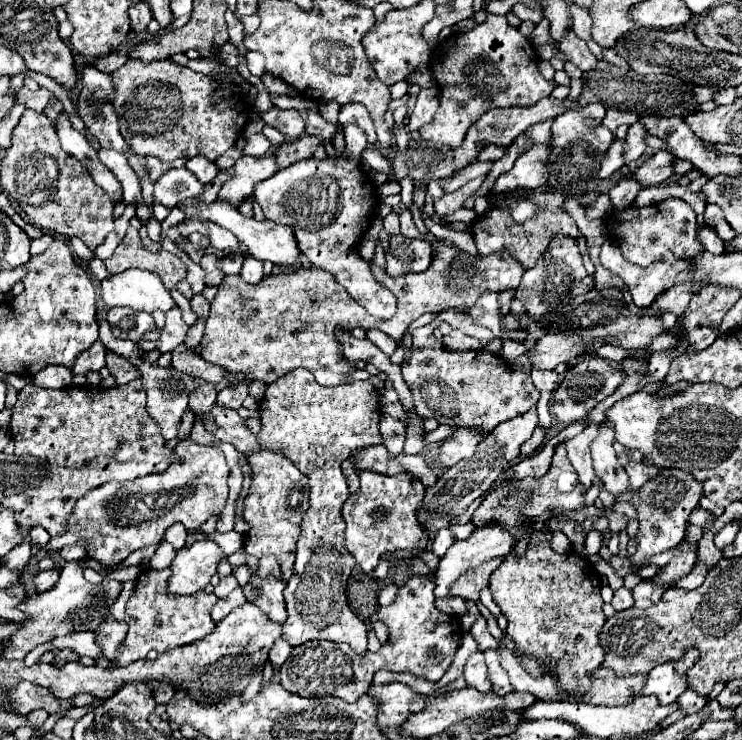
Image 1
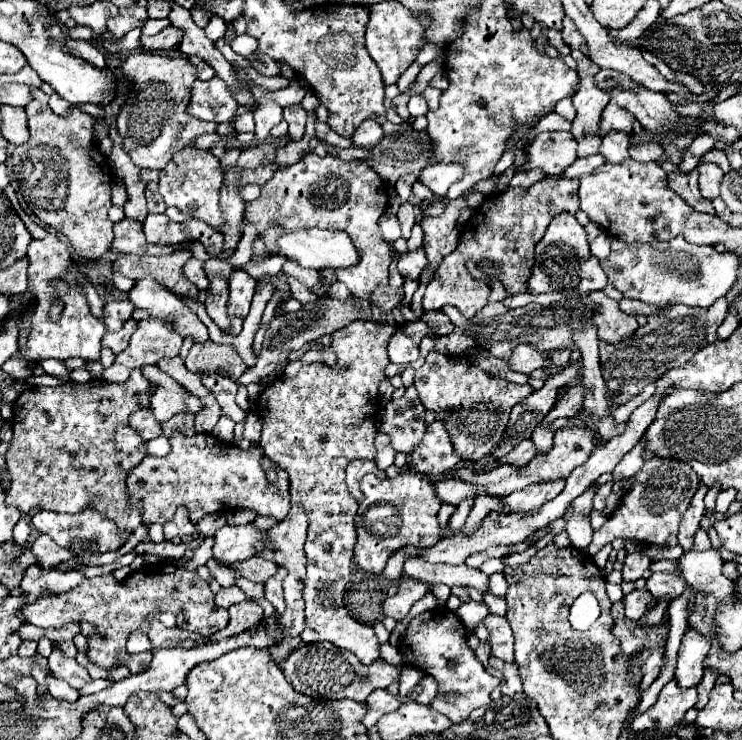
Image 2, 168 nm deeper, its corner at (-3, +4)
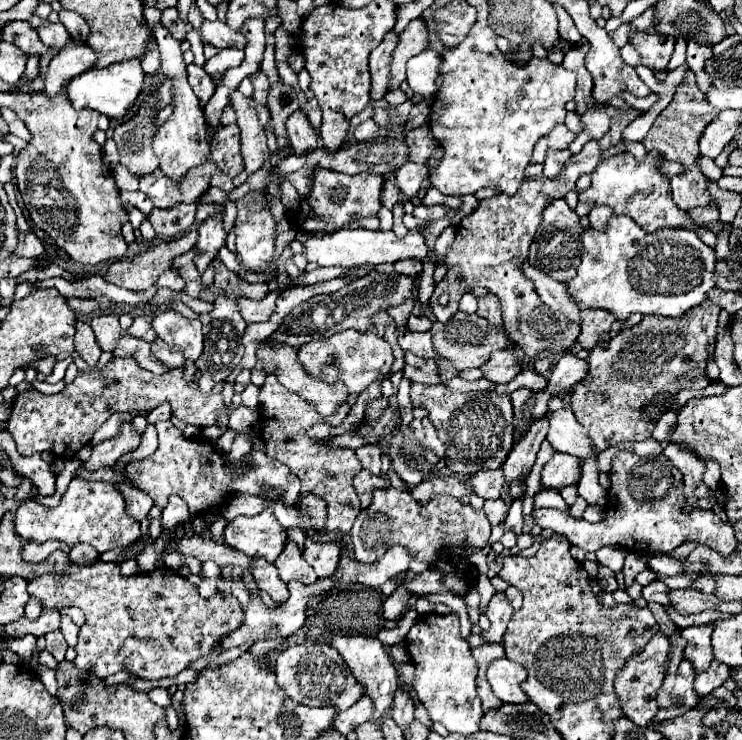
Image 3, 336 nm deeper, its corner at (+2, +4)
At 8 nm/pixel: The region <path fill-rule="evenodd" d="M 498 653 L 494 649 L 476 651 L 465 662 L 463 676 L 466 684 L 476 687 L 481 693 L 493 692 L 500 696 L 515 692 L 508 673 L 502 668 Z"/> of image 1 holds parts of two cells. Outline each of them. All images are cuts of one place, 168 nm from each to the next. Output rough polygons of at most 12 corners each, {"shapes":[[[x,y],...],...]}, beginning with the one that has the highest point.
{"shapes":[[[494,649],[483,651],[493,683],[500,696],[515,692],[508,673]],[[482,652],[466,660],[463,676],[481,693],[493,692]]]}

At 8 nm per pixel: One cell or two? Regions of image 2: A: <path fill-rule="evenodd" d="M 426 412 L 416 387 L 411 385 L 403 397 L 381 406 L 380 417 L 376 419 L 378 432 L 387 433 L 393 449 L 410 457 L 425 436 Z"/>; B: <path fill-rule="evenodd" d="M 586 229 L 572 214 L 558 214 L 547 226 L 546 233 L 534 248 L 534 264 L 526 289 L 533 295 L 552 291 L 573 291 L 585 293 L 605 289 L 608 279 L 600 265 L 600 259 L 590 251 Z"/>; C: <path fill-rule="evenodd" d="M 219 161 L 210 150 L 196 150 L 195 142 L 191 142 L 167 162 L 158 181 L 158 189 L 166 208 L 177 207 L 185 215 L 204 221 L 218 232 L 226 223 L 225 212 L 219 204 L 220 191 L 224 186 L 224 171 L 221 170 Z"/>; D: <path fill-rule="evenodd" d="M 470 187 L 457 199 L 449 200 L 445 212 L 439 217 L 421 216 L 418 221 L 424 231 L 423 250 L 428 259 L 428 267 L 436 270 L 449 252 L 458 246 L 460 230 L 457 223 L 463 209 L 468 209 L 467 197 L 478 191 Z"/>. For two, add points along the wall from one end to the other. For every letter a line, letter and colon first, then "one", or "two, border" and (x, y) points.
A: one
B: one
C: one
D: one

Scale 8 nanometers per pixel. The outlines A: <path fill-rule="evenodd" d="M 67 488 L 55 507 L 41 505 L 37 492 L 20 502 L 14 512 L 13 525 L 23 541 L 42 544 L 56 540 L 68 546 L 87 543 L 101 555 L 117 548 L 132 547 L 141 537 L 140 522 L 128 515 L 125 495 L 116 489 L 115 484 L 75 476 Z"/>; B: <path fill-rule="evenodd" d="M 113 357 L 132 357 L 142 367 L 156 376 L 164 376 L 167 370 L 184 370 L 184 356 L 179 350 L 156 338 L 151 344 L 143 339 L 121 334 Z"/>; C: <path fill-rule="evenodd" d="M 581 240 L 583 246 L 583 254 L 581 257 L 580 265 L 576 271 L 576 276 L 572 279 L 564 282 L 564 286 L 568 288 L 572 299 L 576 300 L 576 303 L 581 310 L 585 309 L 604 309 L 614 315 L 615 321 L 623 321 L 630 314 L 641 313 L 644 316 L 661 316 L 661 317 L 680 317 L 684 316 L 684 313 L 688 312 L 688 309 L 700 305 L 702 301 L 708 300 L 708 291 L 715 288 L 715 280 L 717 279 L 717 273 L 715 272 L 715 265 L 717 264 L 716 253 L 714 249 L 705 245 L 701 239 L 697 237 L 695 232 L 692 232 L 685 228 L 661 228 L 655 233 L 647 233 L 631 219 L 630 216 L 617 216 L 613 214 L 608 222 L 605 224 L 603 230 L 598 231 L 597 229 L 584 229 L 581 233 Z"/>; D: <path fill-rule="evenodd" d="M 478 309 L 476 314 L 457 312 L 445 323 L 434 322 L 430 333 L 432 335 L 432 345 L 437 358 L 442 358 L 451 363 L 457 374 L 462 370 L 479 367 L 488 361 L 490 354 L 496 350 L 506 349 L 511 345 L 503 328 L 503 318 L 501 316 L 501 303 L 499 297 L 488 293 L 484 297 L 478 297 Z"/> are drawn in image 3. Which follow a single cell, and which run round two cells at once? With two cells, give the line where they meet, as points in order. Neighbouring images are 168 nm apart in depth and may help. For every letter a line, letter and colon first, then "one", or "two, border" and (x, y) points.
A: one
B: two, border (151, 344), (150, 351), (153, 356), (167, 369)
C: one
D: two, border (476, 314), (483, 317), (490, 324), (502, 328)

